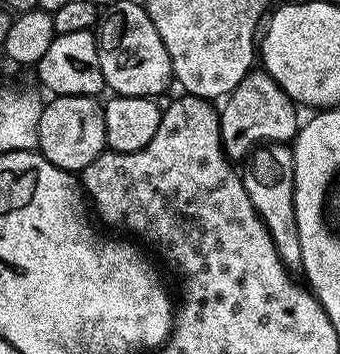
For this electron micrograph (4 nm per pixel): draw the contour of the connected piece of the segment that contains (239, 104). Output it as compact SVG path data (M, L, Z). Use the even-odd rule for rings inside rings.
M252 70L247 77L231 91L218 109L219 129L223 153L232 162L246 161L256 148L270 142L287 144L294 141L301 127L300 109L281 90L277 81L262 70ZM223 104L223 108L222 108Z

